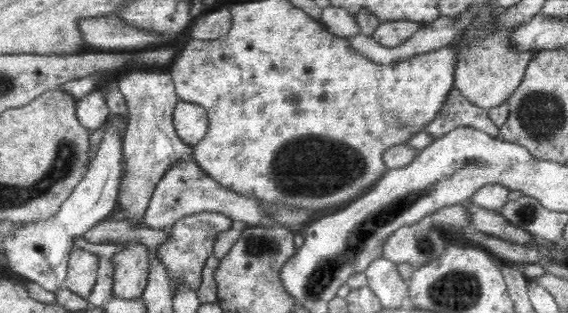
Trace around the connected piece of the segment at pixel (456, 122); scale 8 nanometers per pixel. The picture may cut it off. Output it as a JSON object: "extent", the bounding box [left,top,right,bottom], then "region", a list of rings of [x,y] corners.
{"extent":[422,87,500,139],"region":[[[455,87],[446,99],[446,106],[439,111],[434,121],[422,127],[423,133],[428,133],[436,139],[458,127],[473,127],[494,137],[499,136],[500,128],[489,118],[488,109],[470,103]]]}

